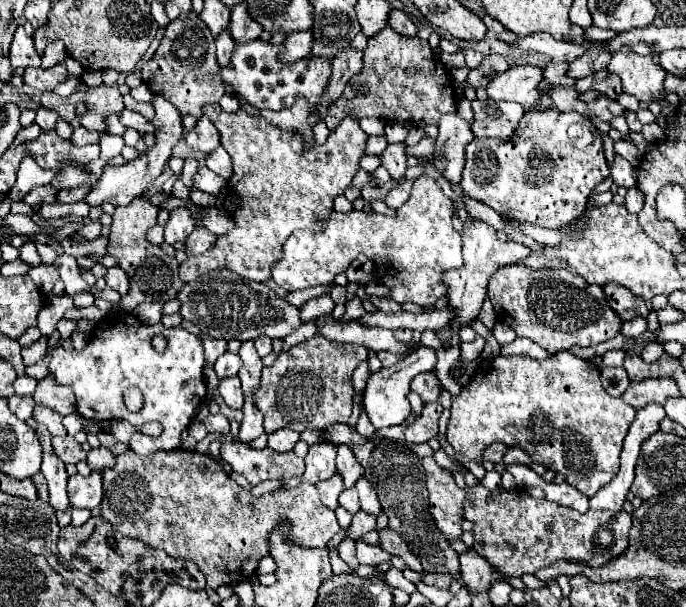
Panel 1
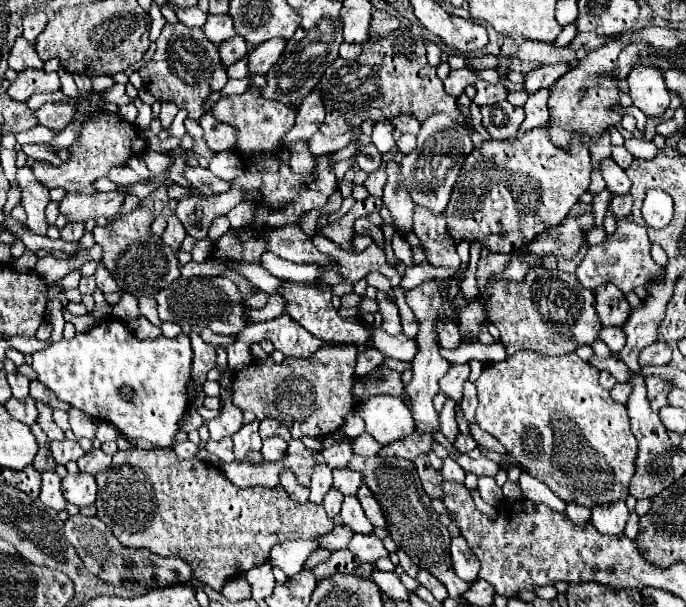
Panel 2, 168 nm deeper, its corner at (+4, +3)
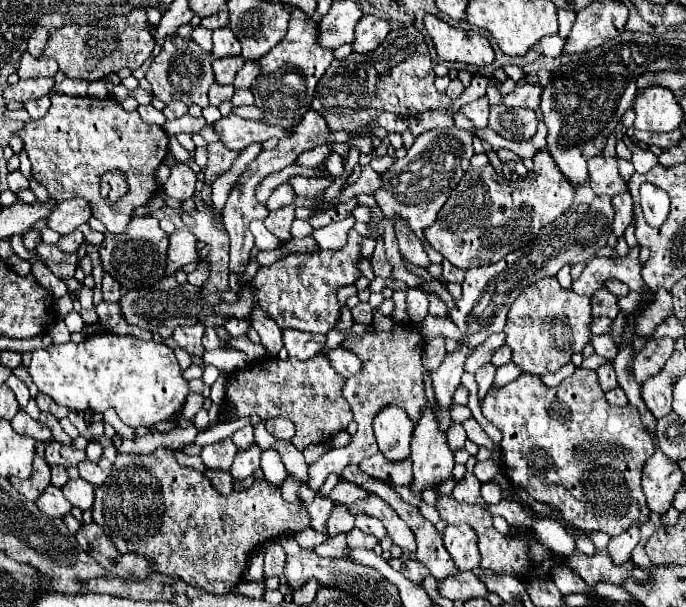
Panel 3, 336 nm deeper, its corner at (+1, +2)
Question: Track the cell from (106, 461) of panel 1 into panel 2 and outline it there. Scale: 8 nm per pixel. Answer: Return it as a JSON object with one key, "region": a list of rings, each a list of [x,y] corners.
{"region":[[[90,449],[80,461],[78,461],[78,467],[82,473],[90,473],[90,475],[96,475],[98,471],[104,471],[110,467],[110,455],[106,455],[102,449]]]}

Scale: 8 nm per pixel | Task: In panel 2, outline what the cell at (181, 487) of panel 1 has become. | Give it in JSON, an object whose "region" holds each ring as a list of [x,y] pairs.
{"region":[[[128,449],[118,451],[112,457],[108,471],[96,475],[98,497],[96,509],[98,517],[108,523],[116,539],[124,547],[144,547],[152,553],[164,557],[180,557],[192,565],[194,575],[200,583],[222,591],[224,583],[234,575],[244,575],[254,565],[266,563],[270,549],[284,541],[296,539],[318,539],[332,531],[334,523],[328,519],[320,503],[306,501],[304,505],[292,503],[284,487],[246,487],[240,489],[234,483],[228,483],[224,473],[210,463],[192,459],[178,459],[174,449]]]}

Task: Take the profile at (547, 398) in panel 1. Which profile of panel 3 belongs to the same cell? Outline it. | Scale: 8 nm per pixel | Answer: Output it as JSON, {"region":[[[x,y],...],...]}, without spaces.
{"region":[[[577,368],[559,386],[545,386],[539,376],[521,374],[517,380],[495,390],[491,388],[481,402],[483,416],[495,424],[503,436],[503,470],[513,488],[525,490],[533,500],[561,512],[563,520],[587,534],[605,532],[611,538],[631,528],[631,524],[645,524],[649,520],[647,500],[641,488],[641,470],[649,456],[653,456],[653,434],[643,428],[639,410],[631,404],[619,408],[605,400],[599,388],[595,370]]]}

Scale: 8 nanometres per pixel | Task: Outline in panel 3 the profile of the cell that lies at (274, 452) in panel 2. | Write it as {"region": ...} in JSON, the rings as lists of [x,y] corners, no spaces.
{"region":[[[263,450],[263,454],[261,454],[261,470],[263,470],[265,480],[269,480],[271,484],[281,484],[287,478],[285,464],[283,464],[279,452],[275,452],[275,450]]]}

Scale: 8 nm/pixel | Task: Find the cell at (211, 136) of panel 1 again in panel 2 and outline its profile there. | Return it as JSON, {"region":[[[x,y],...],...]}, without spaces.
{"region":[[[206,113],[206,115],[200,117],[200,127],[204,131],[204,141],[208,143],[208,147],[214,153],[228,151],[228,149],[234,147],[236,131],[230,125],[224,125],[224,123],[220,123],[218,119],[214,119],[212,115]]]}

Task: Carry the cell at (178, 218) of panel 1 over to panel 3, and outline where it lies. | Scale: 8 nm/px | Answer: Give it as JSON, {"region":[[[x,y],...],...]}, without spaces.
{"region":[[[175,230],[169,236],[167,248],[167,276],[173,276],[185,264],[197,260],[197,238],[189,230]]]}

